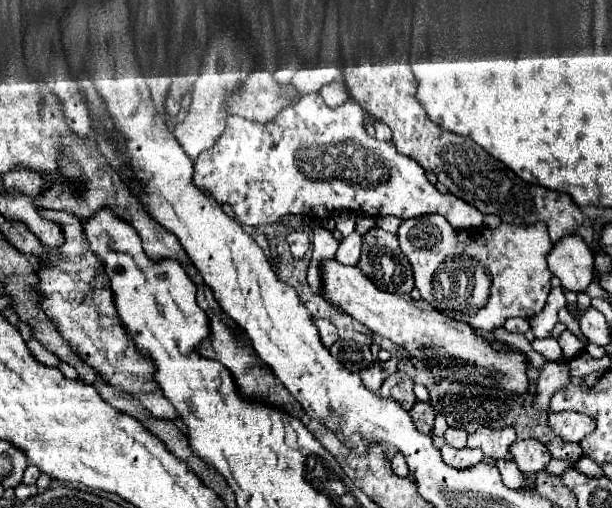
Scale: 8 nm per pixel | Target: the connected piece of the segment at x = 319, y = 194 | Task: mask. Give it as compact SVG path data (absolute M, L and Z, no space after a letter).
M310 93L310 95L304 95L298 103L286 107L272 123L256 123L256 121L248 121L244 117L238 117L238 115L232 115L226 119L226 129L224 133L220 135L218 143L210 149L210 151L204 151L196 163L194 163L194 179L196 179L196 185L198 187L204 187L204 191L208 191L208 195L212 195L212 199L216 199L216 203L220 205L230 205L234 215L236 215L236 221L242 223L242 225L252 225L252 227L258 227L258 225L276 225L284 215L308 215L312 219L326 219L330 215L334 215L336 211L358 211L358 213L366 213L370 217L382 217L382 215L394 215L394 217L400 217L400 219L412 219L412 217L420 217L420 215L426 215L426 213L440 213L446 217L446 221L454 227L454 229L472 229L472 227L480 227L482 225L482 219L484 215L480 211L476 211L476 207L464 203L462 199L456 199L454 195L450 193L440 193L424 175L424 169L414 161L414 159L408 159L400 153L396 153L396 147L392 141L376 141L374 137L368 137L368 133L364 131L362 127L362 119L364 119L364 109L354 101L354 99L346 99L344 105L336 107L336 109L330 109L324 99L320 97L320 93Z

